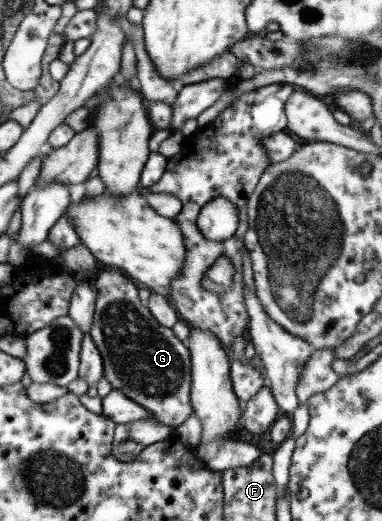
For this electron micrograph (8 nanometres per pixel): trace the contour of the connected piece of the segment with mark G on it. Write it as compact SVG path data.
M113 268L104 271L94 280L94 283L97 288L96 307L94 323L88 333L103 357L105 378L109 380L115 391L121 391L147 411L153 412L153 417L159 423L171 426L173 429L179 427L193 412L190 402L192 362L187 345L175 336L172 328L159 324L147 305L141 303L139 299L140 285L123 272Z

